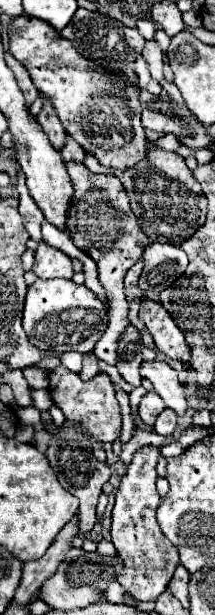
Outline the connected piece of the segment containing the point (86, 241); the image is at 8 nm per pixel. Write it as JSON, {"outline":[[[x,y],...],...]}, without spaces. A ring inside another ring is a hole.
{"outline":[[[68,161],[66,169],[74,187],[74,197],[66,211],[66,231],[70,233],[74,245],[96,261],[100,283],[106,289],[110,323],[102,339],[96,343],[94,355],[108,365],[118,365],[116,349],[122,339],[122,333],[130,325],[128,303],[124,297],[124,275],[142,257],[144,249],[152,243],[152,239],[140,229],[140,223],[130,207],[130,197],[118,177],[92,173],[84,163],[76,163],[76,161]]]}

